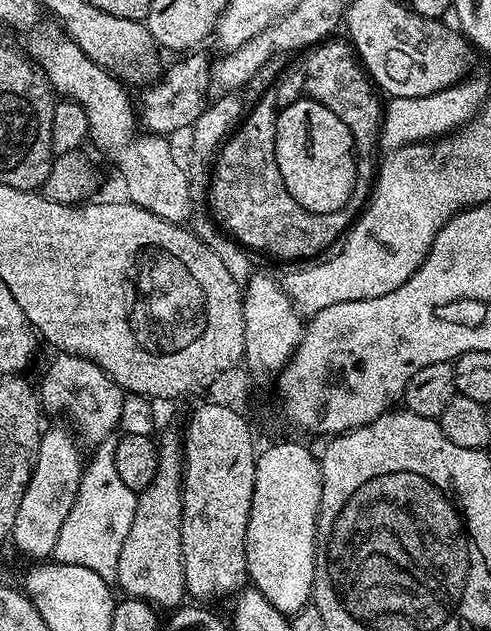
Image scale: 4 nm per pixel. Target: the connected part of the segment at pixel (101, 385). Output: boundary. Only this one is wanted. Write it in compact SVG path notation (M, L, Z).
M56 353L53 356L44 371L44 380L38 383L41 404L47 410L49 407L52 411L68 411L75 434L85 444L100 443L120 426L122 405L126 398L124 388L118 386L97 363L81 355Z

